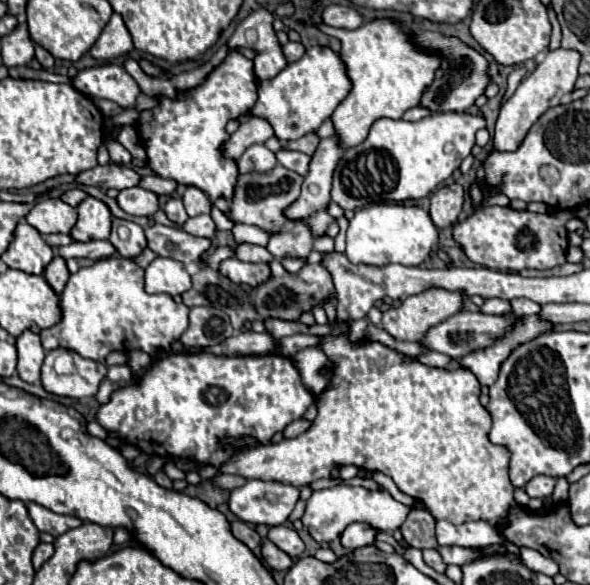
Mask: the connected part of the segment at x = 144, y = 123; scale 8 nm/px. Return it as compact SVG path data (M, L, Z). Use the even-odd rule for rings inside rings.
M231 49L223 63L217 65L201 85L179 91L175 97L163 95L157 107L139 111L133 129L141 135L149 169L159 177L203 189L211 201L217 197L229 199L239 173L237 163L223 155L223 147L229 141L225 125L251 111L257 101L257 85L253 61L243 57L237 49Z

